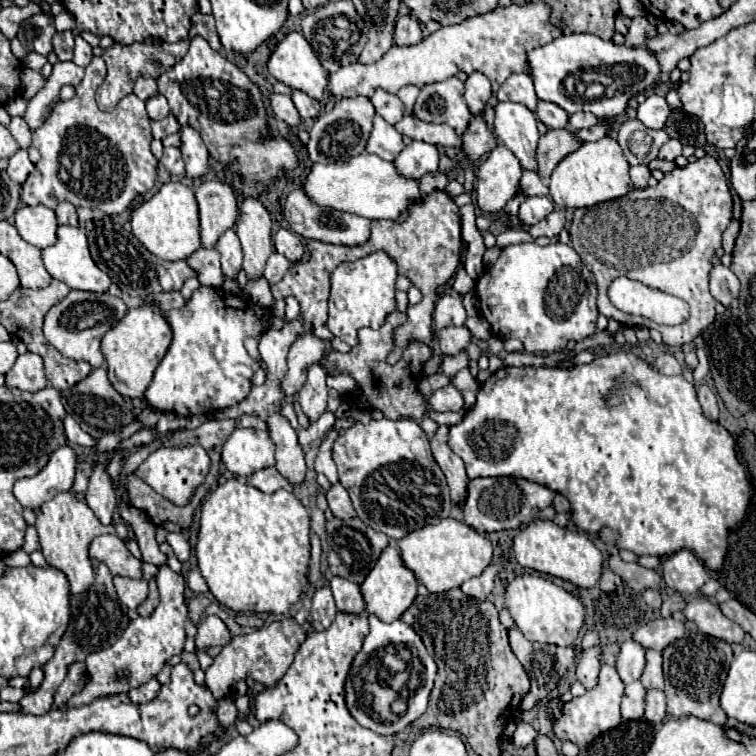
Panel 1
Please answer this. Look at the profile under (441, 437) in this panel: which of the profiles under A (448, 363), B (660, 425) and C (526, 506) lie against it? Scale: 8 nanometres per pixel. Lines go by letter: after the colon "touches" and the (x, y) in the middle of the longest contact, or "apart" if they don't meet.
A: apart
B: touches (457, 454)
C: touches (465, 493)

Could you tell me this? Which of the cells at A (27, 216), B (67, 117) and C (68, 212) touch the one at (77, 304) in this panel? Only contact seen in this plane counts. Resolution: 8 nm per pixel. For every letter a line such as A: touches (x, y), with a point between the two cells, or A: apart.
A: apart
B: apart
C: apart

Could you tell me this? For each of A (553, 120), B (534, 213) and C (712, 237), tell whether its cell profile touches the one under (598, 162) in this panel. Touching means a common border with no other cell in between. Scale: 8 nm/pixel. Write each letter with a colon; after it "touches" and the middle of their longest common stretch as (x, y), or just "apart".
A: apart
B: touches (552, 201)
C: touches (605, 201)

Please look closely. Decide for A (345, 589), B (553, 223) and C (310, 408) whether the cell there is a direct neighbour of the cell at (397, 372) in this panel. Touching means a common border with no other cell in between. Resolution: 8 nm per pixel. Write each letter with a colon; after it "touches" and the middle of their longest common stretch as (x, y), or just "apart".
A: apart
B: apart
C: touches (326, 369)

